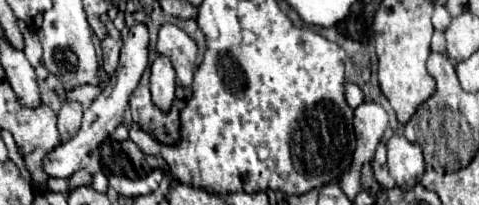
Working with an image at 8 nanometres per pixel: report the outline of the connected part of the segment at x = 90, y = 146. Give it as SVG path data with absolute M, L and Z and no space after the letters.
M133 23L129 27L129 35L127 39L123 41L123 47L121 47L121 63L115 71L115 75L109 79L107 87L103 87L101 95L91 103L91 107L85 109L83 113L83 123L81 123L81 129L75 137L71 137L69 141L61 143L59 147L55 147L51 153L47 153L45 157L45 173L49 177L71 177L77 169L81 169L81 161L83 157L87 157L93 149L99 147L99 143L109 137L117 125L123 123L123 113L127 109L127 103L129 103L129 97L131 93L135 91L147 63L149 63L149 31L143 23Z

